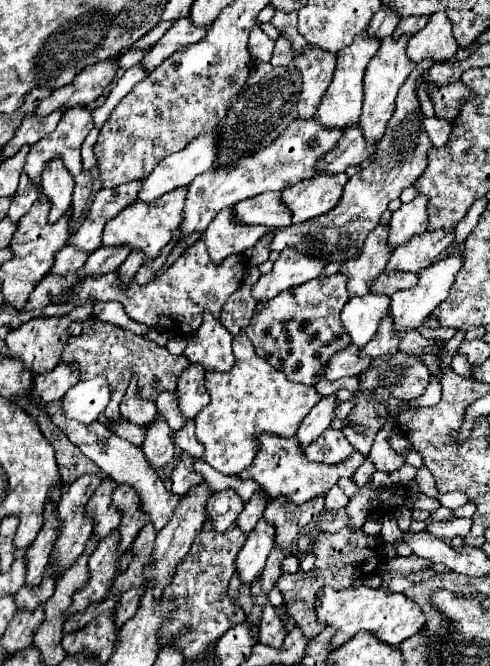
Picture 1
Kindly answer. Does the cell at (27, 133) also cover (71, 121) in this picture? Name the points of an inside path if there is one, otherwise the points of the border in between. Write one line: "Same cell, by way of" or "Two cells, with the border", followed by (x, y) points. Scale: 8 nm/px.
Two cells, with the border (31, 147), (32, 144), (36, 144), (44, 136), (47, 136), (56, 129), (58, 122), (60, 122), (67, 109)

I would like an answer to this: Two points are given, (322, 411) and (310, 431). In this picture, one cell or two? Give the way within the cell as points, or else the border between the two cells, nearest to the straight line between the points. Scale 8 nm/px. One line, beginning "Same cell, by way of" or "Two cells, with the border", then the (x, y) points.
Same cell, by way of (319, 421)

